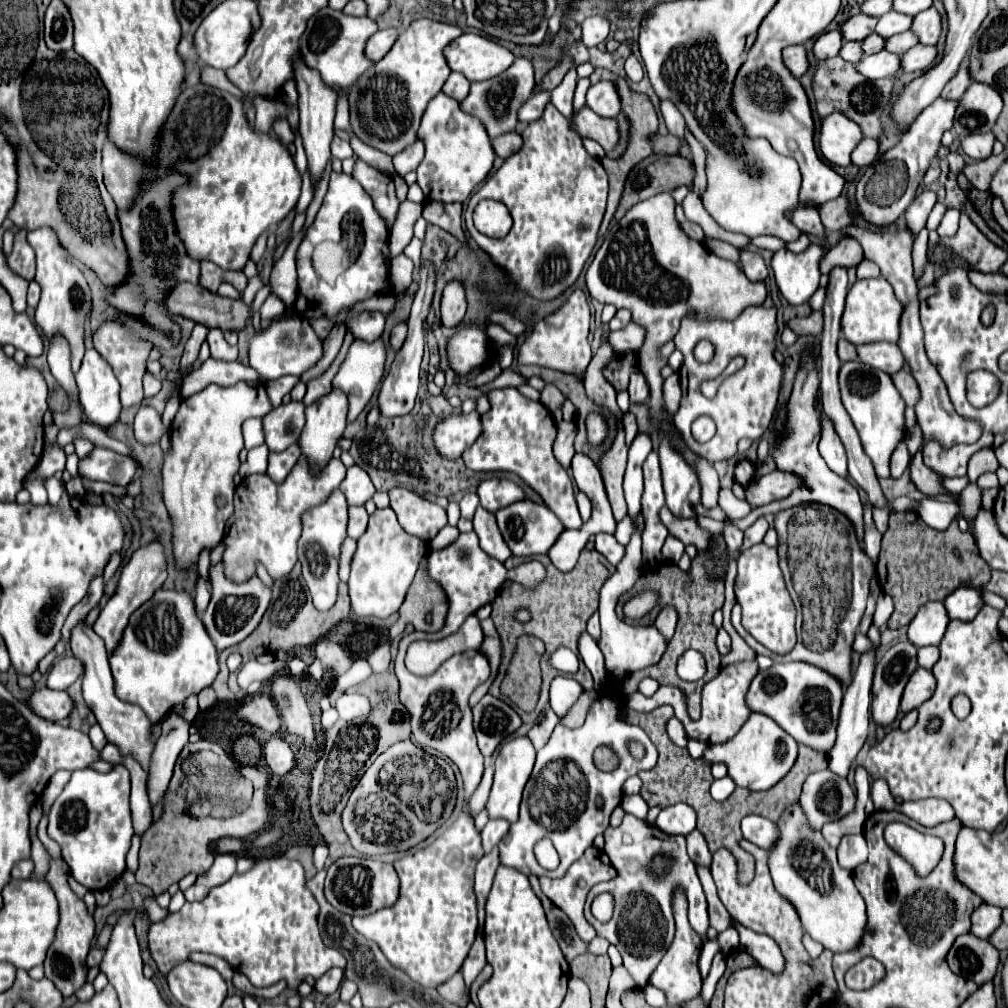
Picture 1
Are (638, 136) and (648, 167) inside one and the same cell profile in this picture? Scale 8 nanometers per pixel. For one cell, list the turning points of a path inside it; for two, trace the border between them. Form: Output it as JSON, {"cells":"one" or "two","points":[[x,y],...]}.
{"cells":"two","points":[[614,218],[620,197],[623,195],[623,188],[628,173],[631,171],[631,168],[635,167],[635,164],[638,164],[643,158],[652,153]]}

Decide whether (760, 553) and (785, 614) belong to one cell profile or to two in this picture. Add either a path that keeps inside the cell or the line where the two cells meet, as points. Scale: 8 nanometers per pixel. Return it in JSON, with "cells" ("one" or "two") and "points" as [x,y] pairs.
{"cells":"one","points":[[776,609]]}

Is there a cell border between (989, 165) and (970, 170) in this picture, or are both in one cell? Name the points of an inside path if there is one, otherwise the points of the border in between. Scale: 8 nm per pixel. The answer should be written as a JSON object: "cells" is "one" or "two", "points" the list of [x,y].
{"cells":"one","points":[[979,168]]}

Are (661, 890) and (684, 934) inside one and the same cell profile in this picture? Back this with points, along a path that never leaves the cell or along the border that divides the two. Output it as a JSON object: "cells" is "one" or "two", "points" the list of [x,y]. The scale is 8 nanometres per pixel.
{"cells":"two","points":[[669,947],[672,941],[674,941],[675,935],[672,895],[674,895],[674,891],[677,888],[683,889]]}

